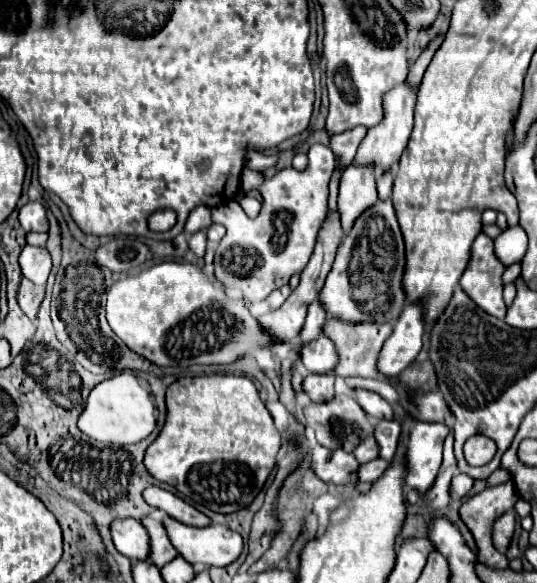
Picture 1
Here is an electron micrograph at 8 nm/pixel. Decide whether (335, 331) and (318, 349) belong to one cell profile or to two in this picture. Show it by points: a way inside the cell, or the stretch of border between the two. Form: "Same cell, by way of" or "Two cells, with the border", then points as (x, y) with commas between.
Two cells, with the border (323, 334), (326, 335), (326, 337), (328, 337), (330, 341), (332, 341), (333, 346), (336, 348), (337, 363), (336, 366), (333, 368), (333, 372)

